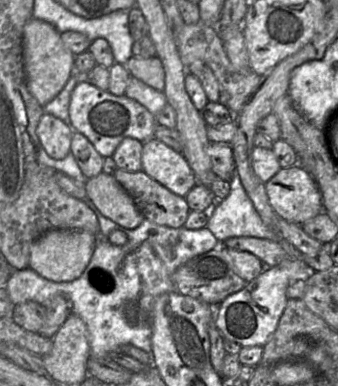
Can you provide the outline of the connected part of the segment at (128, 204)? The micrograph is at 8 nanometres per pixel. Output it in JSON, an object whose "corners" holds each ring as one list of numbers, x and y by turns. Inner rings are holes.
{"corners":[[99,173,85,182,87,196,103,215,126,229,137,228,145,217,112,174]]}

